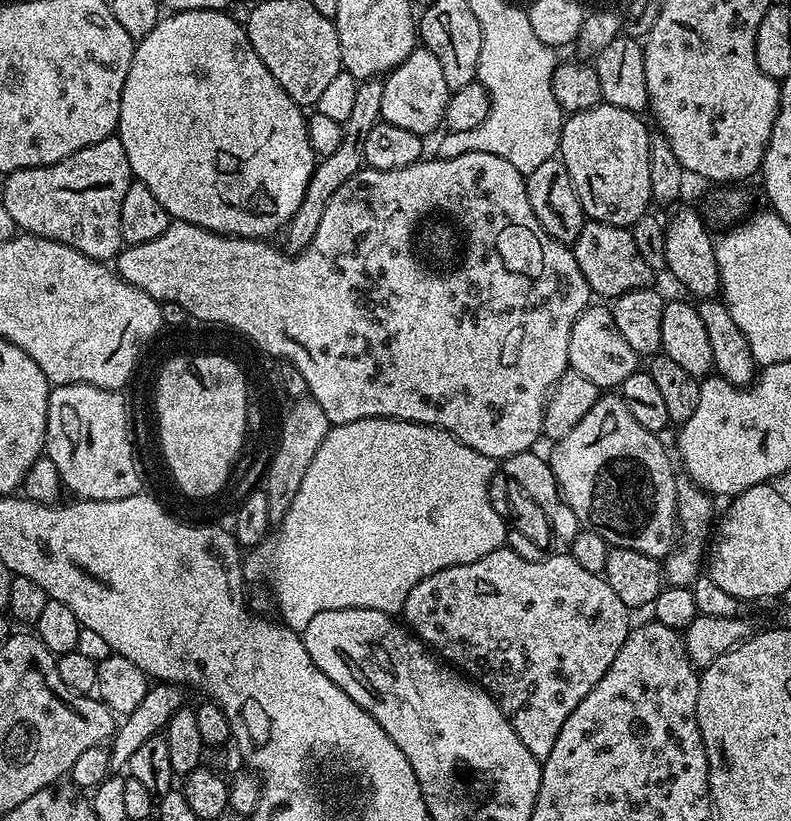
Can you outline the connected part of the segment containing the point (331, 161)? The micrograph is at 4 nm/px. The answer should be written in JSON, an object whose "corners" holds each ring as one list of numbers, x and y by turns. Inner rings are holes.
{"corners":[[373,78,360,81,358,95,354,97,354,111,350,113,350,118,346,118,346,122,342,126,344,133,342,142,338,142,338,150,334,150,334,154,323,157,317,163,316,169,312,171,310,182,306,186,306,194,302,198,302,202,298,202,298,210,294,210,294,214,287,224,275,237,275,247,279,248,281,252,285,252,287,256,298,255,302,250,306,250,306,246,310,246,310,242,314,242,314,234,318,234,318,222,322,222,322,214,326,214,326,206,330,202,330,198,334,198,334,190,338,190,338,186,342,186,342,182,346,182,346,178,350,178,355,172,359,172,361,168,365,167,366,138,370,135,370,130,374,130,374,126,381,123,383,89,383,79]]}

